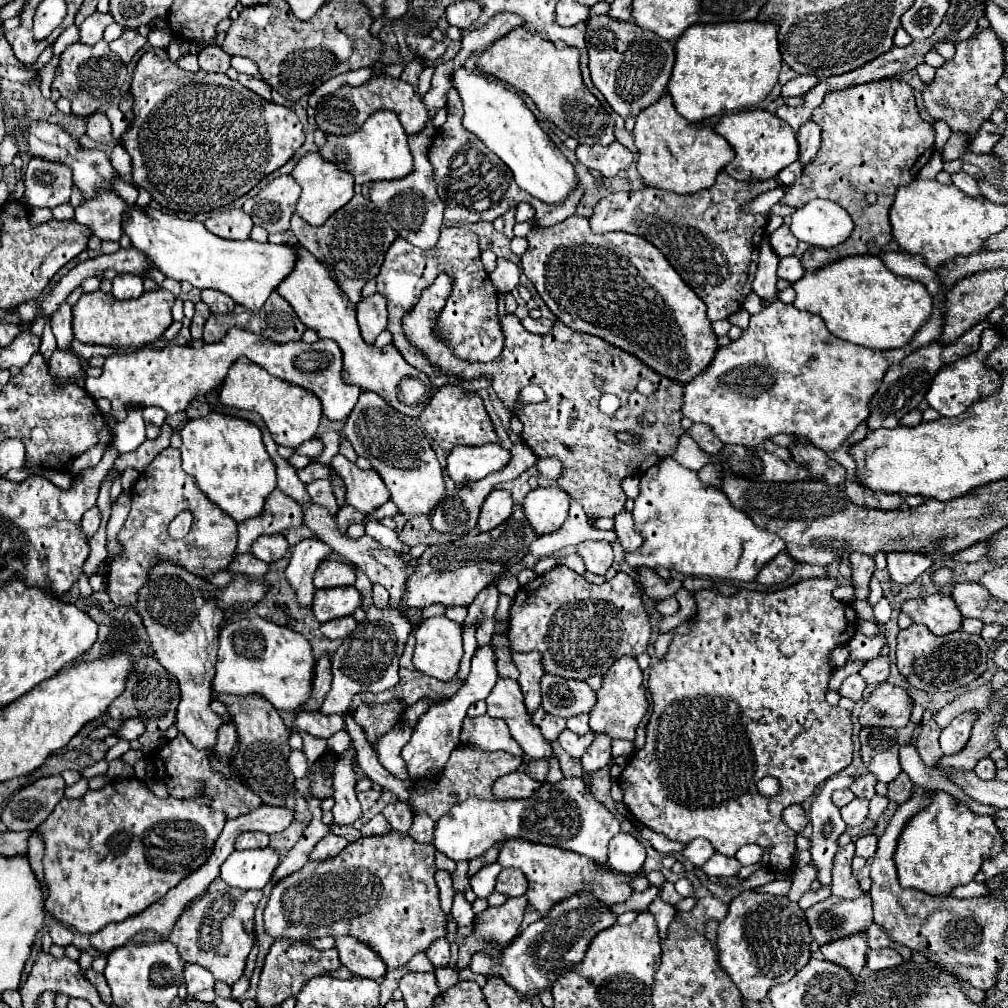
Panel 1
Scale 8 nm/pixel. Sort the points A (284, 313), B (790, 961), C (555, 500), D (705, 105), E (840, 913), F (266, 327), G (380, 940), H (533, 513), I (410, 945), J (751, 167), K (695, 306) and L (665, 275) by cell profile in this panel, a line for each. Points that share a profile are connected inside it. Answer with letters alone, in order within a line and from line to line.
A F
B
C H
D
E
G I
J
K L

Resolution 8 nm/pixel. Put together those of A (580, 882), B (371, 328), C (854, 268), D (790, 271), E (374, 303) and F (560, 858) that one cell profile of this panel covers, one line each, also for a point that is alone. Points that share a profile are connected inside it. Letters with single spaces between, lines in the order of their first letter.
A F
B E
C
D

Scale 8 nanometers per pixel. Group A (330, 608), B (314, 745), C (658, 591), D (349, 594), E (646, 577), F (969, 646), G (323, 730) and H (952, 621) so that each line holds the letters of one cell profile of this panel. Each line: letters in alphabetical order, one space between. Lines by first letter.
A D
B
C E
F
G
H

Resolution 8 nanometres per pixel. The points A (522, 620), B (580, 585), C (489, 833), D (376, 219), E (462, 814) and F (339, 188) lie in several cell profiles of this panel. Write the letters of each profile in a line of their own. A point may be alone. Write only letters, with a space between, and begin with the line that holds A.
A B
C E
D
F

